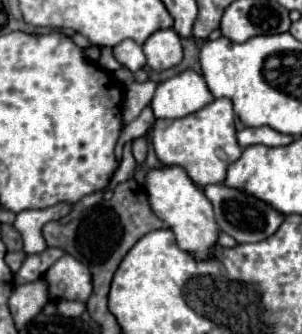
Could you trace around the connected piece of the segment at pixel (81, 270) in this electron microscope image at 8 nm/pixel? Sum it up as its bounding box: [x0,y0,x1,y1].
[46,255,92,301]

